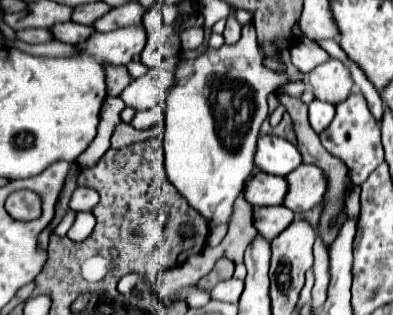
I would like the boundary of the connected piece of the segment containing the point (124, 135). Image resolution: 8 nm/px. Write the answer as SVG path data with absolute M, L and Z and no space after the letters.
M164 122L156 124L154 128L150 130L132 130L130 124L118 124L114 134L112 134L112 148L124 148L128 144L134 144L134 142L142 142L142 140L148 140L148 138L154 138L154 136L160 136L164 134Z

